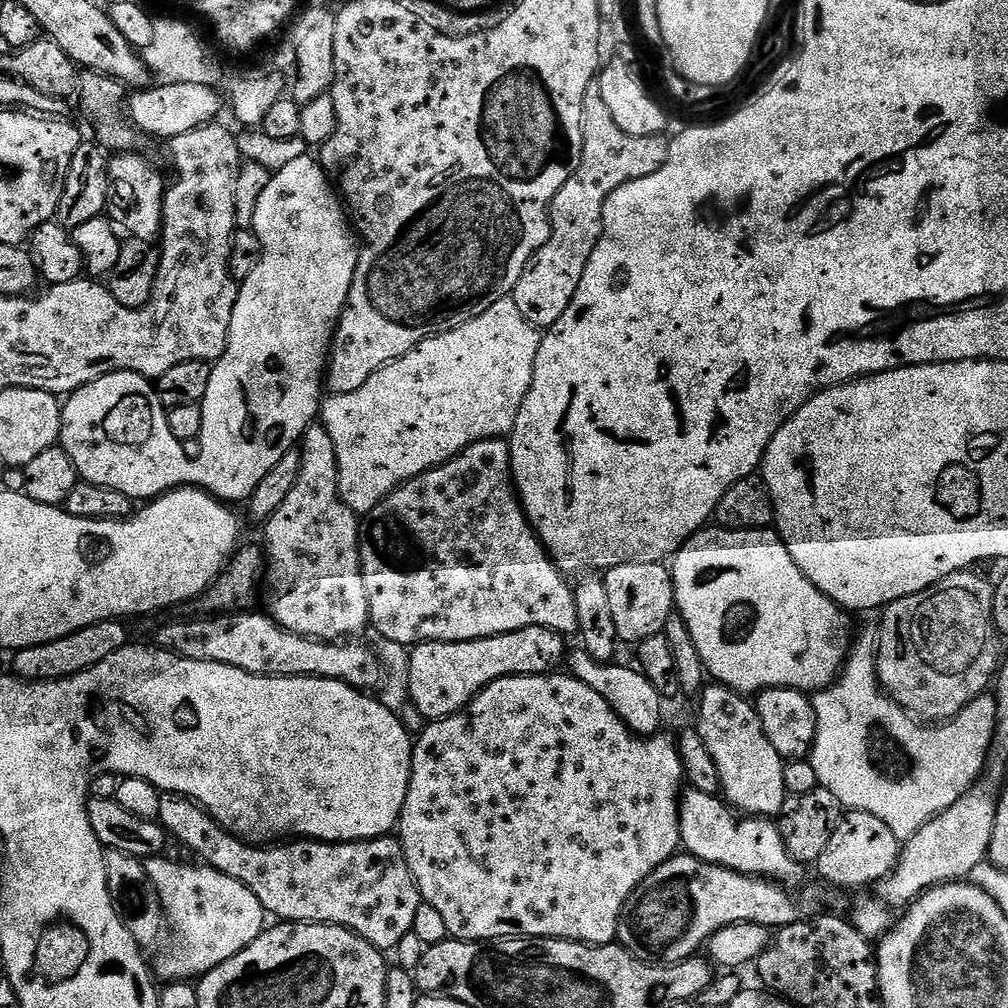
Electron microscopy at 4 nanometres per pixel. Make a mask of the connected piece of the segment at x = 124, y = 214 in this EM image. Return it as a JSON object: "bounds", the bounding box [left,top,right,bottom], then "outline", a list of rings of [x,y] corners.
{"bounds":[107,151,166,242],"outline":[[[135,151],[122,152],[113,155],[108,161],[108,194],[107,211],[113,224],[119,226],[133,240],[147,240],[156,242],[161,239],[164,231],[164,189],[166,180],[160,177],[160,172],[144,156],[136,156]]]}

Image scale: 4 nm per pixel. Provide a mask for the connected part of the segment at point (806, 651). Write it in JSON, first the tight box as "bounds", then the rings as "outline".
{"bounds":[670,526,853,694],"outline":[[[708,526],[691,536],[680,551],[676,553],[670,564],[672,585],[676,591],[675,611],[684,619],[690,630],[690,638],[694,638],[694,646],[698,646],[698,654],[704,663],[705,673],[715,683],[725,684],[730,690],[741,694],[759,694],[768,688],[792,688],[805,694],[815,694],[828,687],[840,675],[853,647],[852,632],[848,629],[849,617],[845,609],[841,608],[826,594],[819,592],[802,570],[790,558],[790,550],[786,550],[783,540],[775,531],[763,528],[751,528],[749,532],[733,532],[719,526]]]}

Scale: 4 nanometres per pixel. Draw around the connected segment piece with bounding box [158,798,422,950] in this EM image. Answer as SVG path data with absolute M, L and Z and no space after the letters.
M164 798L160 802L160 815L158 817L158 823L161 828L169 837L172 836L180 844L185 844L190 851L196 856L201 856L203 863L207 867L218 870L222 874L226 874L230 878L234 878L238 882L242 882L248 889L254 894L254 898L258 898L258 902L262 902L265 913L269 917L277 916L275 919L280 922L295 922L297 924L336 924L339 928L348 928L352 932L356 932L366 942L370 942L375 948L381 950L399 949L402 938L406 938L410 935L412 927L414 926L414 918L418 914L418 906L422 902L420 899L420 891L416 885L416 879L412 877L412 871L410 866L406 862L404 857L404 851L400 845L399 839L396 838L381 838L378 840L362 840L359 842L353 842L351 844L329 844L322 840L306 840L303 838L293 839L291 842L280 842L275 846L253 846L244 843L238 837L233 836L223 828L220 823L209 816L204 811L201 805L187 799L187 798Z

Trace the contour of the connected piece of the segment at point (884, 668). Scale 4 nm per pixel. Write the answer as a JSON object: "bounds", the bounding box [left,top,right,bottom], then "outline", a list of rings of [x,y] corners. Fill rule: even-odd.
{"bounds":[876,570,1002,722],"outline":[[[976,570],[955,572],[924,592],[898,598],[883,609],[880,620],[880,644],[876,650],[876,676],[880,687],[894,703],[905,708],[921,722],[953,720],[971,700],[985,695],[993,683],[1002,659],[1002,637],[996,631],[994,584]]]}

